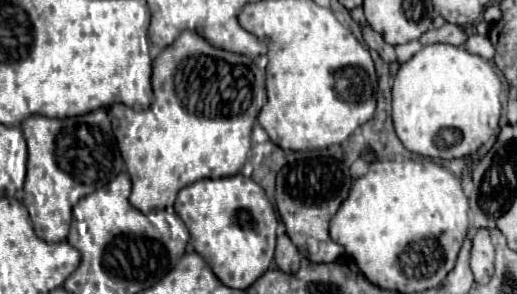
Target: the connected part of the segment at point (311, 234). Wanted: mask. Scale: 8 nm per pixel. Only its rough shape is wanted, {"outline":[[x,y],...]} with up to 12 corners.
{"outline":[[293,152],[275,204],[303,258],[335,262],[345,248],[329,220],[349,194],[333,156]]}

